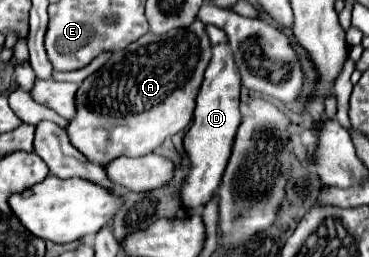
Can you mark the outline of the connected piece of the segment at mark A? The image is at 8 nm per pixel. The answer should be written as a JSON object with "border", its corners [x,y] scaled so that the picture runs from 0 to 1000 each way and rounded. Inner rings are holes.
{"border":[[[545,82],[447,136],[398,128],[371,167],[312,198],[268,276],[220,323],[203,370],[209,440],[176,494],[192,556],[241,626],[279,650],[328,603],[415,595],[453,533],[512,486],[566,230],[572,167]]]}

